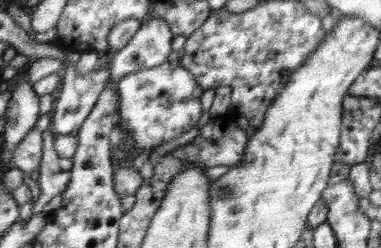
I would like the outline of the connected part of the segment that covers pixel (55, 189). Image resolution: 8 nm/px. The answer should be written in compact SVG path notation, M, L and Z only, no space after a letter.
M50 125L44 132L41 132L43 148L41 164L39 165L40 175L37 180L40 195L38 200L34 202L32 215L42 213L42 207L44 207L46 203L53 197L56 197L56 195L61 195L71 178L73 161L71 158L58 157L54 149L55 139L52 136L54 135L52 130L53 127Z

